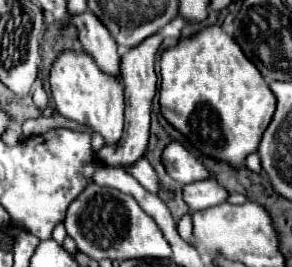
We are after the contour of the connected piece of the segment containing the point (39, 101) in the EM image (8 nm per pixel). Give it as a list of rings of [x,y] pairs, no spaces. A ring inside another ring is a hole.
[[[37,78],[37,82],[35,82],[35,86],[33,86],[33,100],[35,100],[37,108],[41,108],[41,110],[49,104],[49,98],[47,98],[47,94],[45,94],[43,84],[41,84],[41,80],[39,80],[39,78]]]

